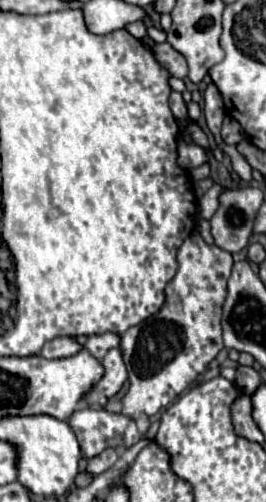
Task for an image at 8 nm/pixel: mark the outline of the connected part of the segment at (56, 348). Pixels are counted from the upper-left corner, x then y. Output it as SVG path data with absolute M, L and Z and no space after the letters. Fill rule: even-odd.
M54 338L44 344L42 356L44 358L68 358L82 350L82 344L78 344L74 338Z

